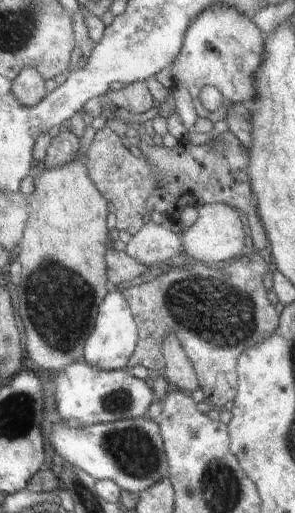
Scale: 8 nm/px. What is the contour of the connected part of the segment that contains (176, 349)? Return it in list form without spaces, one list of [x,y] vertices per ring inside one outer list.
[[[170,333],[165,338],[162,352],[165,357],[165,365],[161,374],[169,382],[169,386],[188,393],[197,390],[199,384],[193,362],[183,349],[180,339],[174,333]]]

